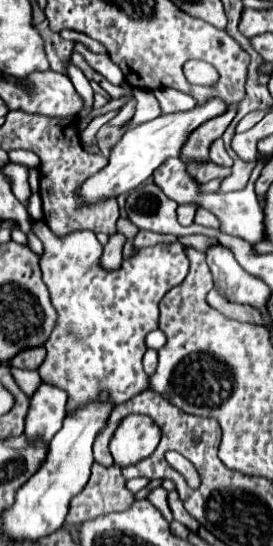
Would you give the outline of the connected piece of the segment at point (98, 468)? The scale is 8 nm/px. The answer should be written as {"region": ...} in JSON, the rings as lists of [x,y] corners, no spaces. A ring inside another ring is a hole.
{"region":[[[93,463],[93,471],[85,489],[71,499],[67,523],[77,525],[103,513],[125,511],[133,503],[135,493],[127,489],[121,469],[117,465],[103,467],[99,463]]]}

